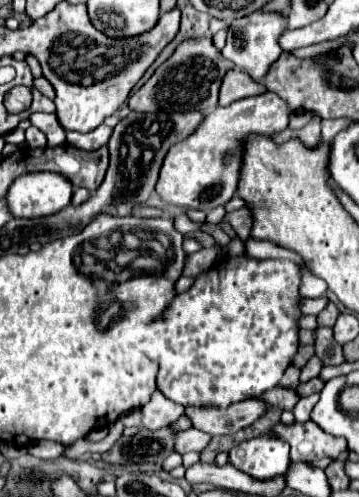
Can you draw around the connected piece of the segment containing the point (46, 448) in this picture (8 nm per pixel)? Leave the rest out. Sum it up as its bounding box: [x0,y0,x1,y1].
[28,442,64,460]

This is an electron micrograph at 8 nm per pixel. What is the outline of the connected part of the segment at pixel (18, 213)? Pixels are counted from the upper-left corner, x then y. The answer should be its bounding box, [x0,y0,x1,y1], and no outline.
[2,172,72,218]

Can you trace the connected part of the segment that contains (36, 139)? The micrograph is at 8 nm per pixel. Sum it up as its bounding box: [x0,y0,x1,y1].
[26,126,46,148]

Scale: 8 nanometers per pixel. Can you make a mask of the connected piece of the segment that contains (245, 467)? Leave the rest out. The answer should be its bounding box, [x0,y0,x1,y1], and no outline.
[230,434,290,480]

